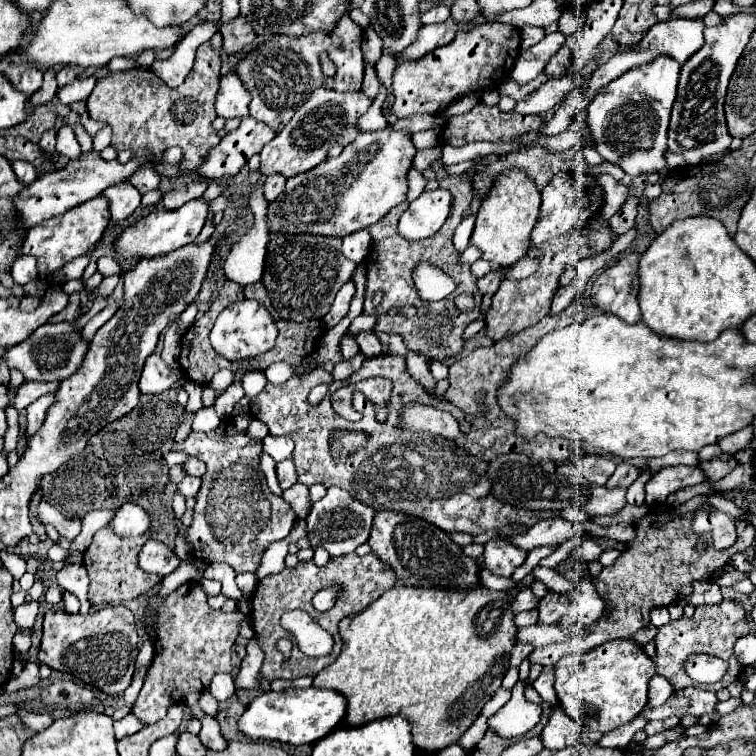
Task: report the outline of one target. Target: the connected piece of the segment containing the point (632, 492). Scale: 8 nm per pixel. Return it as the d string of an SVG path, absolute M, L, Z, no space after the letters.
M647 460L637 462L637 468L641 470L641 474L639 474L639 478L627 488L627 502L629 502L629 504L635 504L635 506L641 506L641 504L645 502L643 486L647 484L647 480L649 480L649 476L651 476L651 470L649 470L649 466L647 466Z

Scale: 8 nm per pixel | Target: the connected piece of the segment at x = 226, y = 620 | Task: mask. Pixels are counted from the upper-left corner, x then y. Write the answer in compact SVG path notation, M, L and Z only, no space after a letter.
M189 584L179 586L163 604L159 604L159 596L153 594L147 598L149 610L159 606L159 618L157 618L157 638L155 644L155 658L149 668L149 674L145 678L145 684L139 692L139 698L135 702L133 716L143 720L145 724L155 724L161 718L165 718L167 708L183 700L187 692L195 690L207 690L211 684L211 678L217 672L231 672L231 652L233 644L239 636L239 625L249 618L248 614L237 612L215 612L207 604L207 594L203 590L201 598L201 586L199 594L189 594Z

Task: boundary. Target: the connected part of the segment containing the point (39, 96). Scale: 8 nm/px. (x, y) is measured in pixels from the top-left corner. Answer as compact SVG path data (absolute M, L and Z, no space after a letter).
M49 68L49 70L45 70L45 78L43 78L41 88L39 88L31 98L29 98L29 104L31 104L31 106L43 106L43 104L47 104L49 100L53 100L55 92L57 92L55 70Z

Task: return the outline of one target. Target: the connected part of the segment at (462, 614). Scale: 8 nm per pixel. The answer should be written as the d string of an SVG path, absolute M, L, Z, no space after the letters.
M395 584L361 614L345 616L339 622L343 650L339 658L323 668L313 686L337 690L347 698L347 724L363 726L379 718L403 714L413 724L413 742L423 752L437 752L455 744L477 718L483 704L501 686L507 672L507 654L513 652L517 632L513 618L515 594L489 590L483 584L475 590L437 590Z

